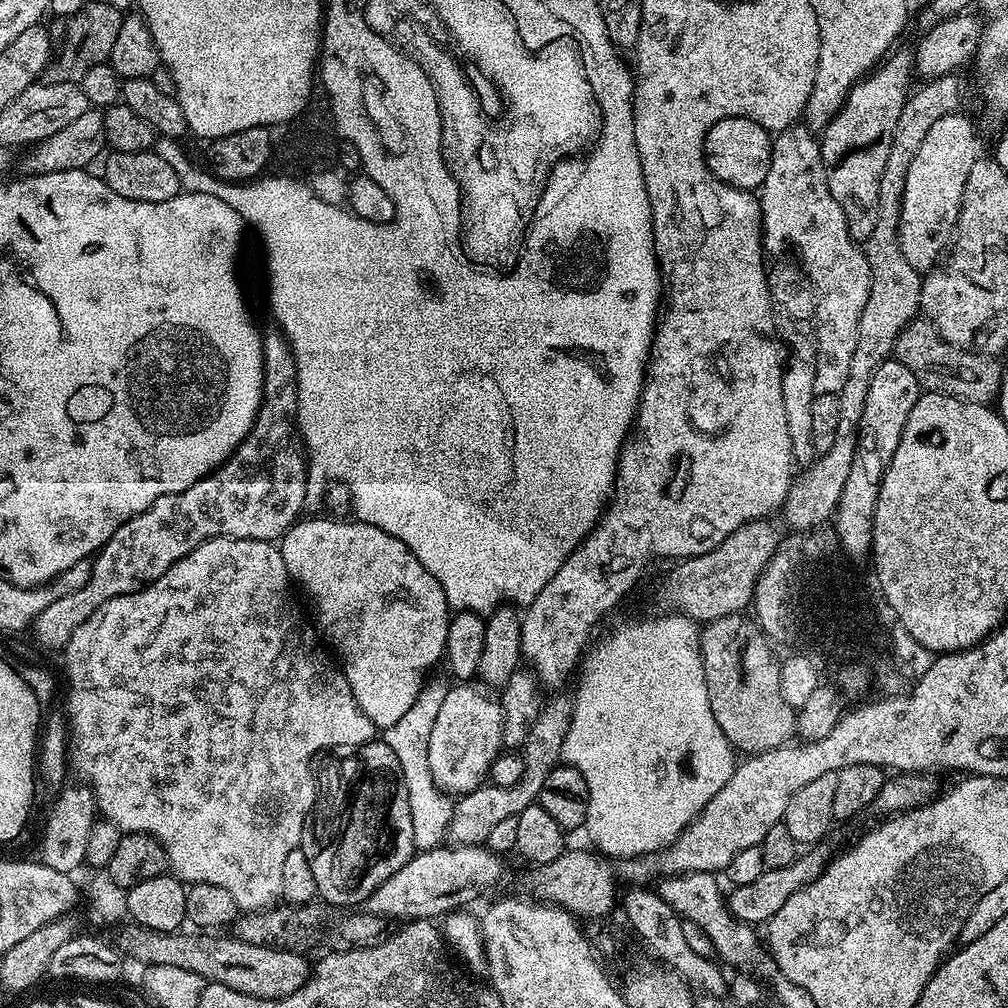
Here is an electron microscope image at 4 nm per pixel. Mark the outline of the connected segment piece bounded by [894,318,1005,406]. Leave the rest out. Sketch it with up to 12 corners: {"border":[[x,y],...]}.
{"border":[[926,318],[896,339],[895,359],[924,392],[997,403],[997,357],[955,348]]}

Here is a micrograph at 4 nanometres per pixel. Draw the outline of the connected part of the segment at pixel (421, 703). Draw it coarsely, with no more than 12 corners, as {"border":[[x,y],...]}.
{"border":[[429,679],[386,729],[417,849],[448,835],[453,801],[430,774],[430,726],[449,681]]}

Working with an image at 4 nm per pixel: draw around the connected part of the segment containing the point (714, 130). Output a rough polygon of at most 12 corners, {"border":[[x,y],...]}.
{"border":[[727,116],[710,126],[704,161],[714,178],[758,190],[773,133]]}

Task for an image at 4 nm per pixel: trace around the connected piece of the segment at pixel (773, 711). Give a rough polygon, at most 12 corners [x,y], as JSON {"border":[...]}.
{"border":[[741,613],[700,633],[715,721],[748,756],[796,731],[781,665]]}

